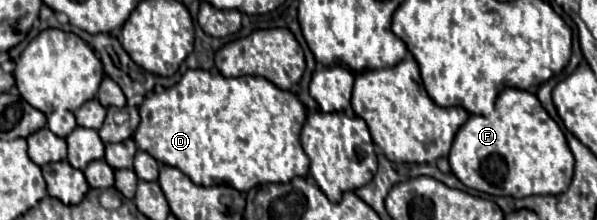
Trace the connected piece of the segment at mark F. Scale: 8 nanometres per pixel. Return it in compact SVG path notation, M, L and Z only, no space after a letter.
M502 90L494 116L470 116L450 150L452 174L468 188L492 196L556 196L572 182L572 152L558 124L526 90Z

